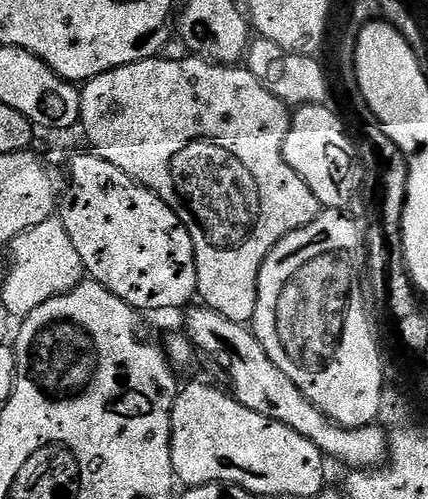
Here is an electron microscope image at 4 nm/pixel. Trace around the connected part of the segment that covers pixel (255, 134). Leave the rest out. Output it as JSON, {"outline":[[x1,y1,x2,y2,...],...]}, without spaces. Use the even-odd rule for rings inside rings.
{"outline":[[187,56,183,60,167,60,163,57,148,58,142,62,135,64,127,64,115,68,111,72,103,72,99,76,89,79,80,87,81,92,81,117,79,119,80,129,85,129,85,138,90,142,92,149,100,158,106,158,111,164,115,164,115,168,119,168,123,172,127,172,127,176,131,176,131,180,135,180,141,186,145,186,151,192,155,192,161,197,167,205,173,209,175,216,179,216,179,220,187,228,187,232,193,241,195,248,195,264,197,265,197,292,196,297,200,299,209,309,219,312,219,316,227,316,227,320,232,322,240,322,242,324,252,323,255,316,255,304,257,303,257,281,259,280,259,272,263,268,263,260,267,260,267,256,271,252,271,248,275,248,275,244,279,244,279,240,283,240,283,236,287,236,291,232,295,232,299,228,303,228,307,224,311,224,315,219,323,213,321,201,315,196,315,192,311,192,311,188,307,188,307,184,295,172,295,168,291,168,291,164,287,164,285,159,285,141,287,140,287,132,289,131,289,123,291,121,290,107,279,101,275,96,271,96,271,92,267,92,267,88,263,88,263,84,259,84,259,80,255,80,255,76,251,76,251,72,247,68,240,68,236,65,221,65,219,62,209,61,205,58,196,56]]}

